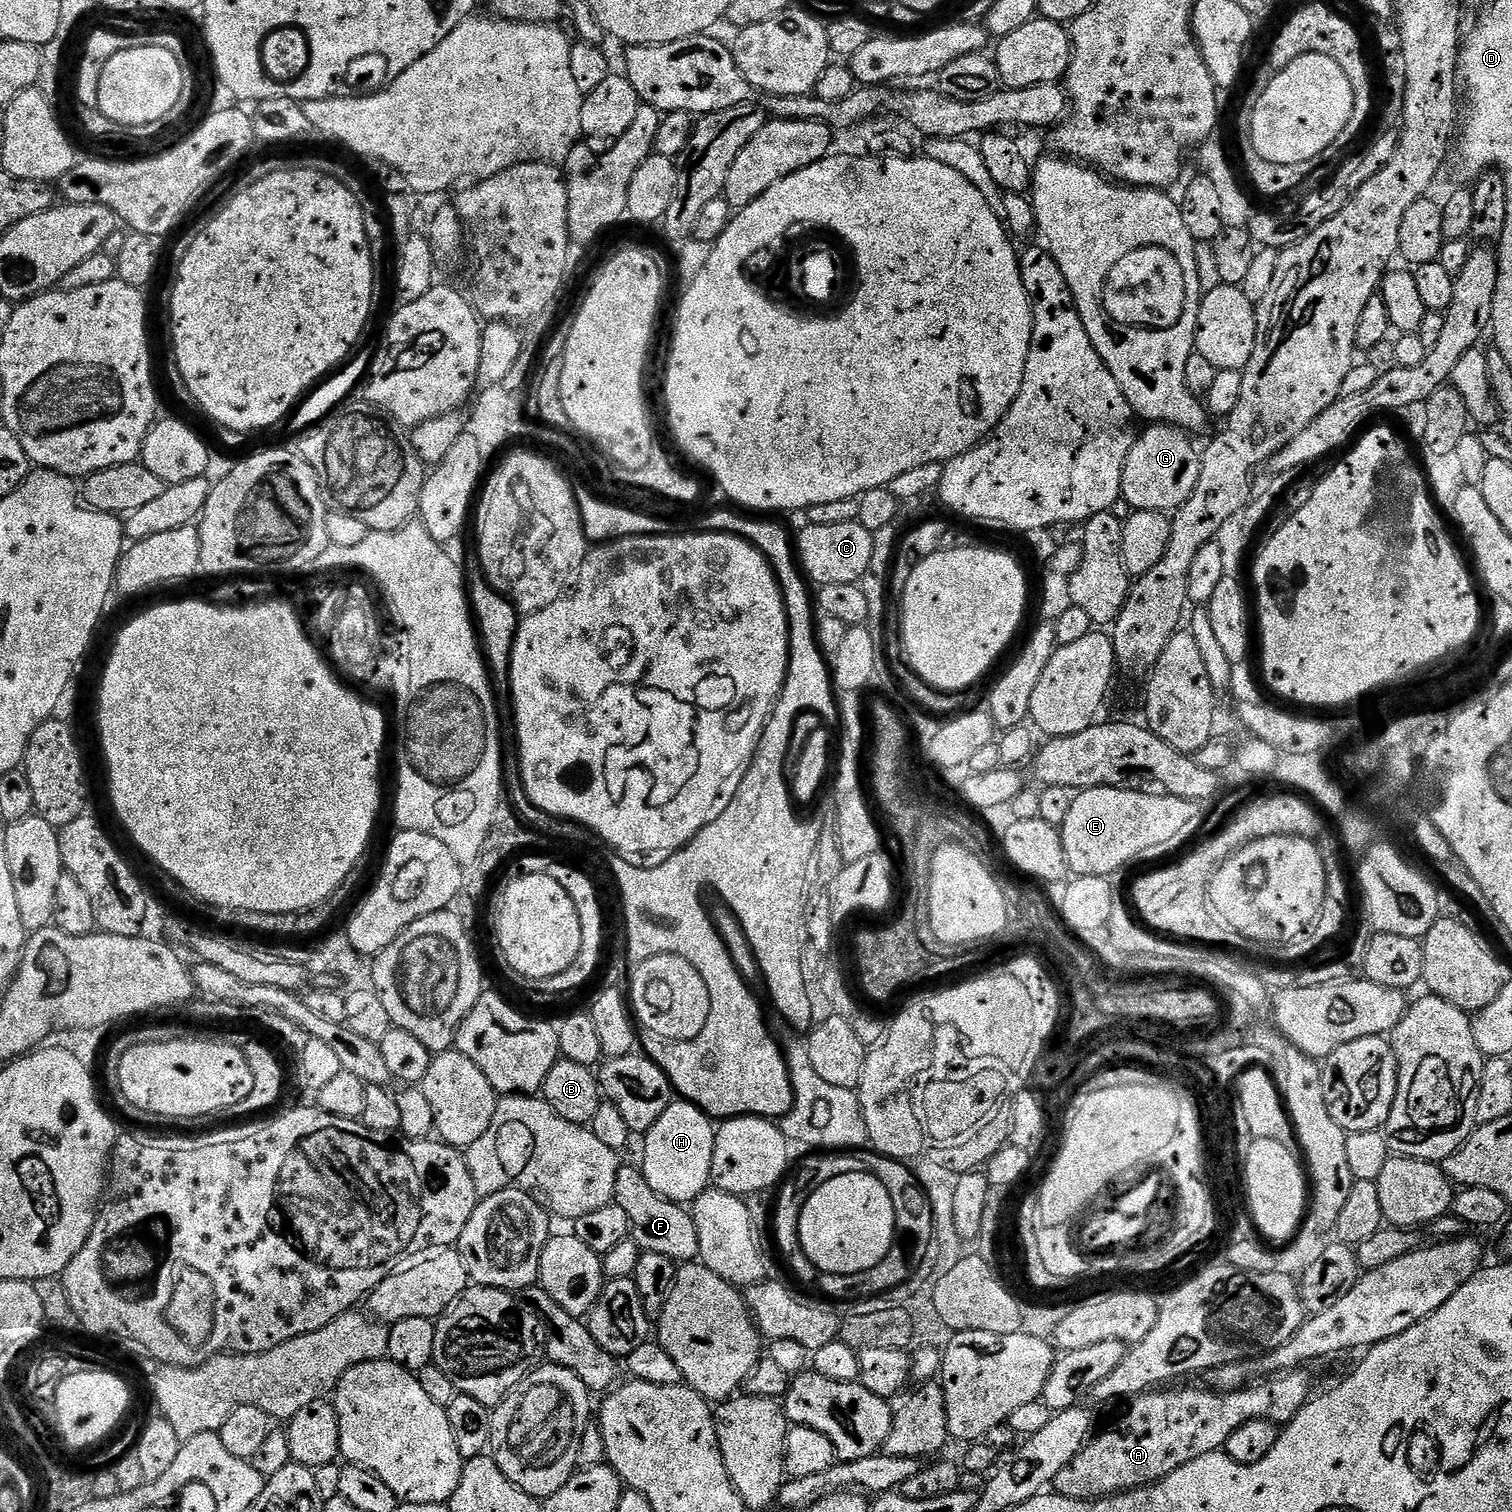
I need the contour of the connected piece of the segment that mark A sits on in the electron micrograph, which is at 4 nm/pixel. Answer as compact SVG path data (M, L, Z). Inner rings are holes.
M1308 1370L1285 1372L1271 1377L1267 1382L1241 1388L1239 1392L1218 1392L1207 1386L1164 1391L1168 1390L1149 1390L1135 1397L1131 1401L1132 1409L1121 1420L1114 1421L1105 1432L1097 1431L1078 1456L1058 1474L1054 1483L1055 1495L1089 1501L1110 1498L1124 1491L1147 1489L1149 1484L1159 1483L1193 1458L1221 1451L1230 1434L1246 1422L1271 1420L1277 1426L1287 1426L1313 1395L1312 1376Z

